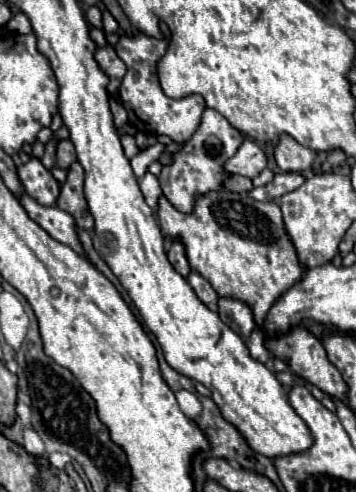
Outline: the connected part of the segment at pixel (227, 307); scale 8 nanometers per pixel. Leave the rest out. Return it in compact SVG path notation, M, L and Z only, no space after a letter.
M219 298L219 318L229 324L229 328L239 334L241 338L247 338L251 330L255 328L253 310L249 304L235 300L235 298Z

